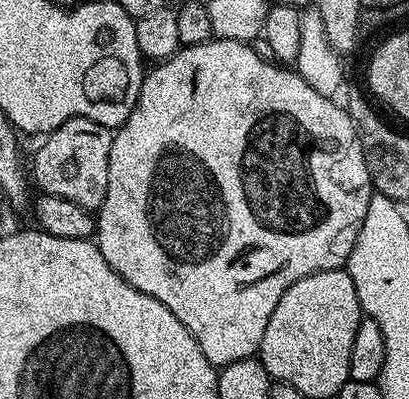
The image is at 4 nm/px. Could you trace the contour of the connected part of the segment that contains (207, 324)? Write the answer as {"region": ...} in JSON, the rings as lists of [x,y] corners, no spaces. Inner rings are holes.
{"region":[[[215,38],[203,44],[188,44],[179,47],[174,55],[169,56],[164,61],[155,63],[151,68],[154,69],[151,72],[149,69],[142,77],[140,94],[132,114],[128,114],[128,118],[123,122],[121,128],[114,132],[114,141],[112,142],[110,161],[108,162],[108,194],[104,198],[102,207],[97,209],[96,212],[96,243],[100,254],[104,254],[104,262],[108,262],[108,266],[112,266],[112,270],[116,270],[116,274],[120,274],[120,278],[124,278],[136,290],[156,298],[156,302],[164,302],[164,306],[168,306],[168,310],[172,310],[172,314],[176,314],[176,318],[180,318],[180,322],[184,322],[184,326],[192,334],[192,338],[196,338],[200,350],[204,350],[204,358],[208,358],[208,362],[212,362],[216,366],[240,362],[244,358],[254,356],[261,349],[264,330],[268,330],[268,318],[272,318],[272,310],[276,310],[276,306],[280,302],[280,298],[284,298],[284,290],[288,290],[288,286],[300,282],[300,278],[305,276],[311,276],[317,272],[327,272],[333,268],[342,268],[346,259],[352,254],[356,234],[360,234],[360,226],[364,222],[364,214],[368,214],[368,202],[372,195],[366,154],[358,130],[354,126],[354,120],[341,103],[333,104],[335,101],[331,97],[317,93],[316,90],[308,86],[308,83],[298,75],[297,71],[260,58],[260,55],[256,54],[256,50],[249,43],[240,40]]]}

